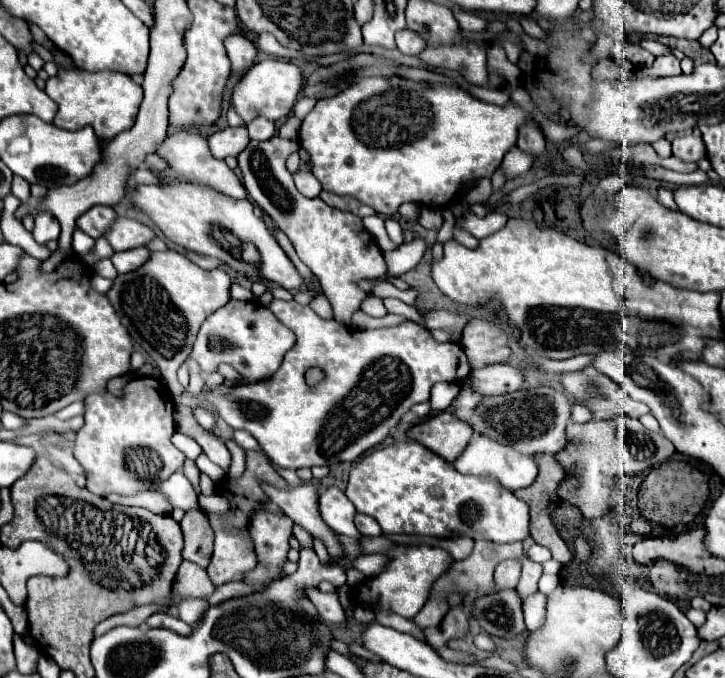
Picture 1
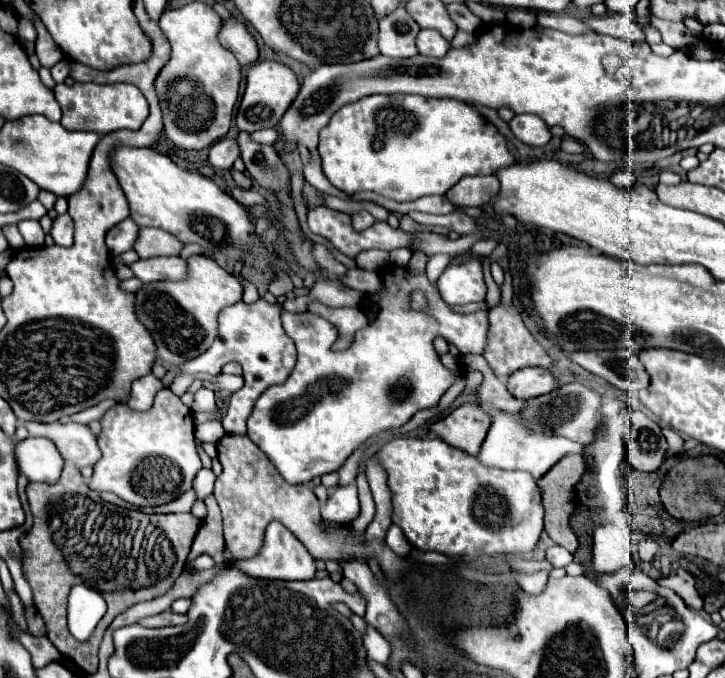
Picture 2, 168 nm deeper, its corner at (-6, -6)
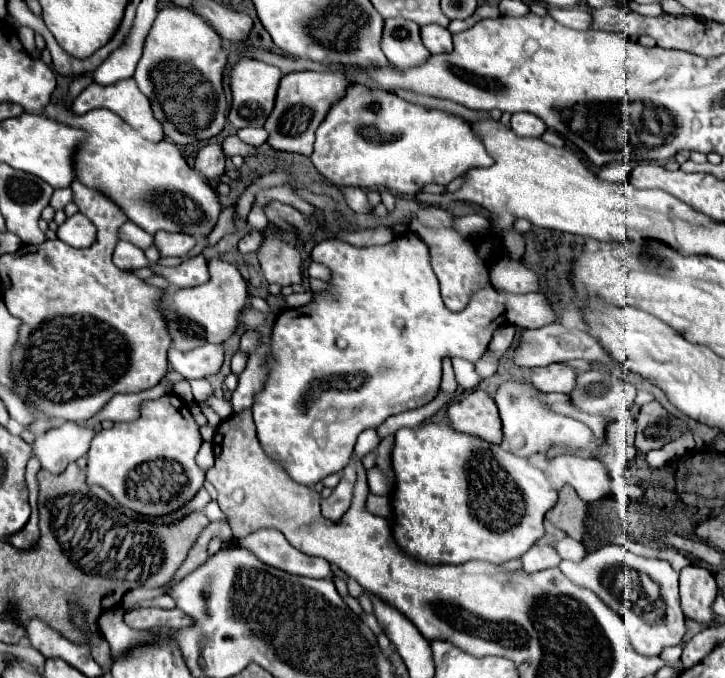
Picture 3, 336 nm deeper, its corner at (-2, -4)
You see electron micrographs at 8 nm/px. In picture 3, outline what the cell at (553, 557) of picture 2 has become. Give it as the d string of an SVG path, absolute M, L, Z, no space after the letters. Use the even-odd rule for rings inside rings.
M563 538L561 542L555 544L555 550L559 552L559 556L563 560L573 560L573 562L579 562L585 558L585 548L581 542L573 540L573 538Z

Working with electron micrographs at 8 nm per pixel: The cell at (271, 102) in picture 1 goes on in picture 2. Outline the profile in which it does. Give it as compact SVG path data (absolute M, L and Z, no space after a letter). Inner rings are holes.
M257 62L249 68L247 72L247 86L245 86L245 94L237 112L237 128L245 130L245 132L255 132L261 128L275 128L279 124L279 118L283 116L283 112L287 110L289 102L293 102L295 94L299 92L299 82L293 74L293 70L289 70L287 66L279 64L279 62Z

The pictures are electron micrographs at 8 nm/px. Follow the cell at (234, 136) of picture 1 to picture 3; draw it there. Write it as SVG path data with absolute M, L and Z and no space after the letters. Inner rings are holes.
M207 144L195 158L195 170L207 180L219 178L225 172L225 152L221 144Z

